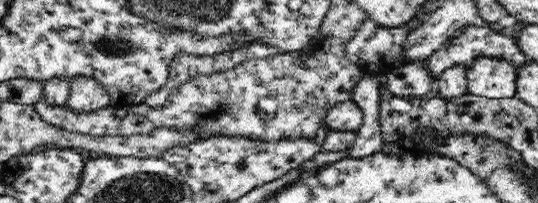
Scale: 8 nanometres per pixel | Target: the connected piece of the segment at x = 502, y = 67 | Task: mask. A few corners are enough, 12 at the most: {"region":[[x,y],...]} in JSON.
{"region":[[476,56],[467,94],[517,96],[519,69],[505,58]]}

